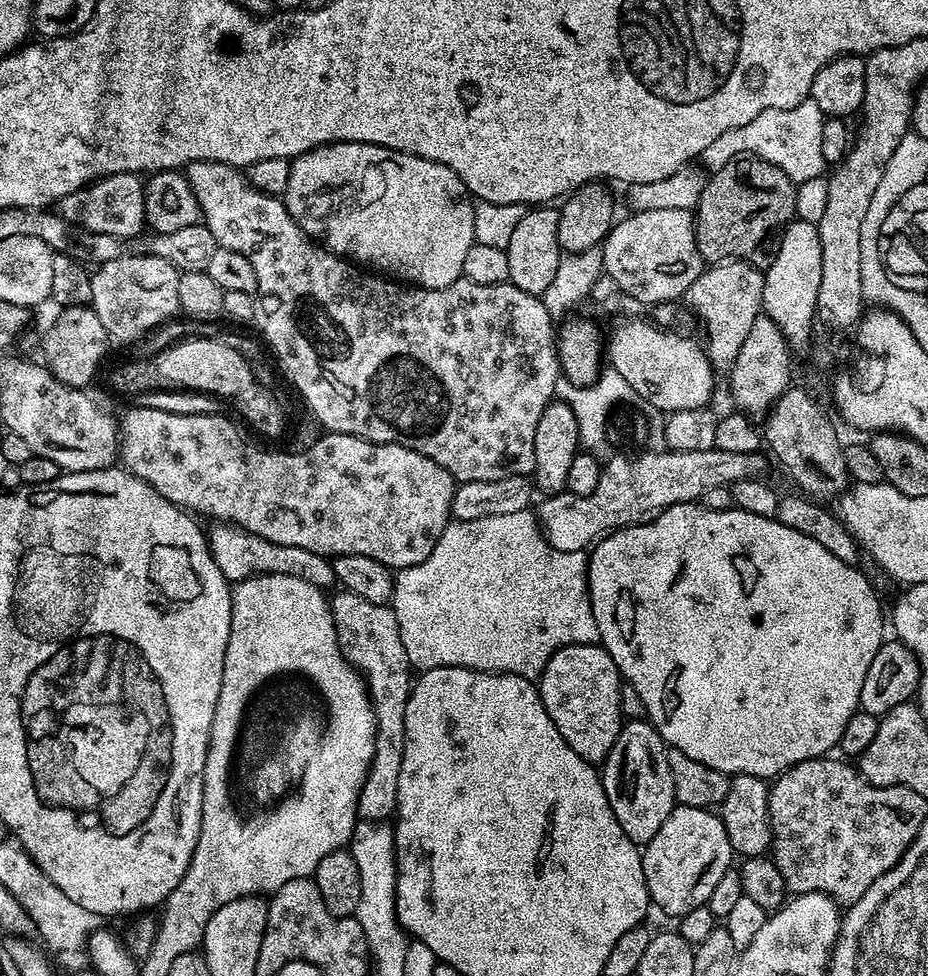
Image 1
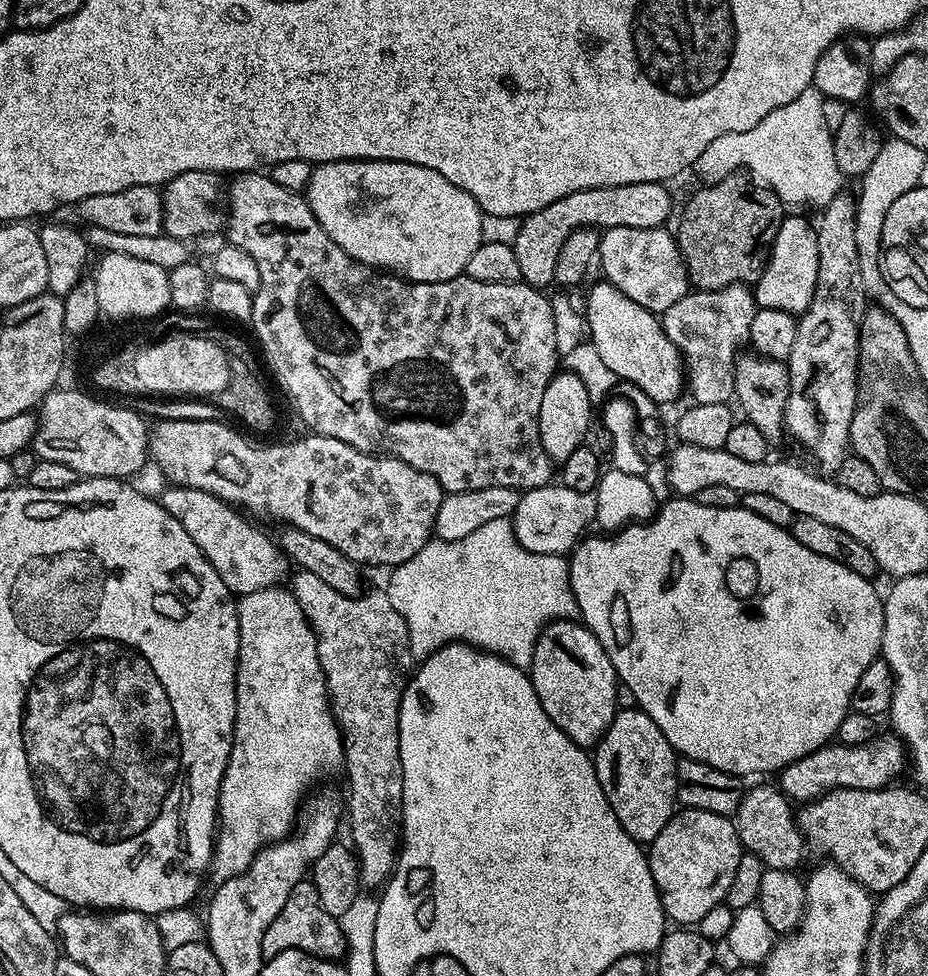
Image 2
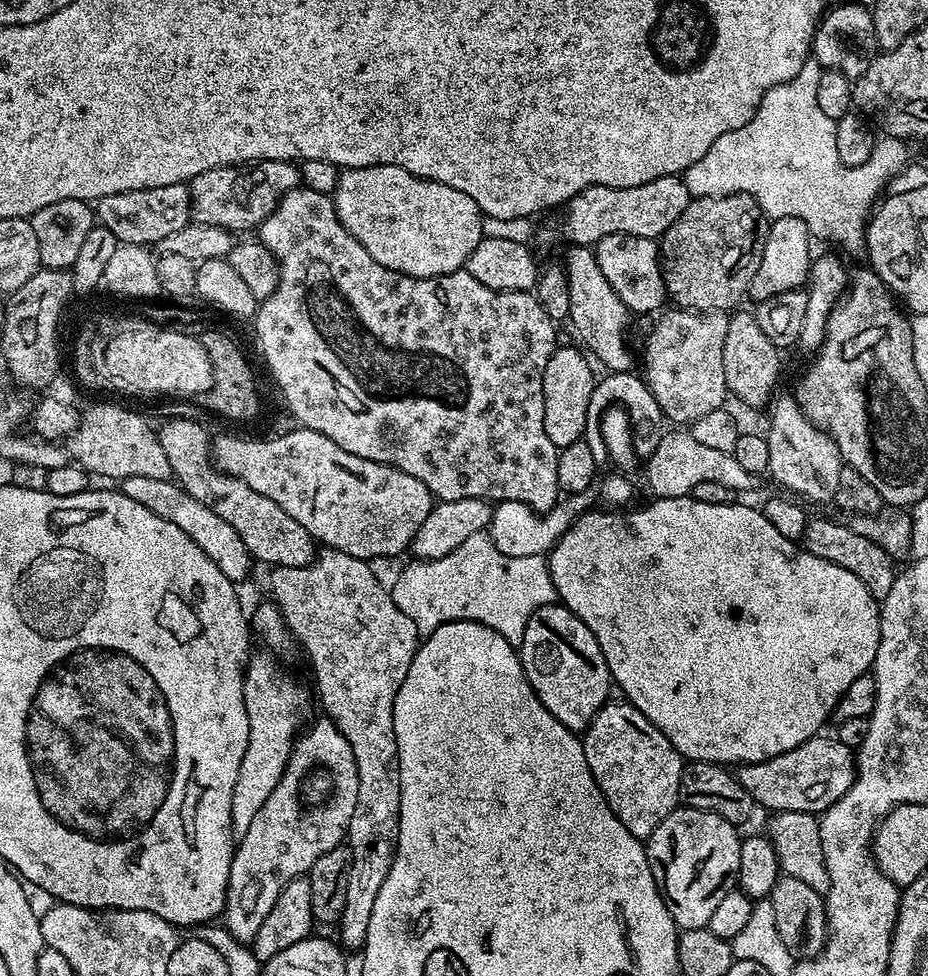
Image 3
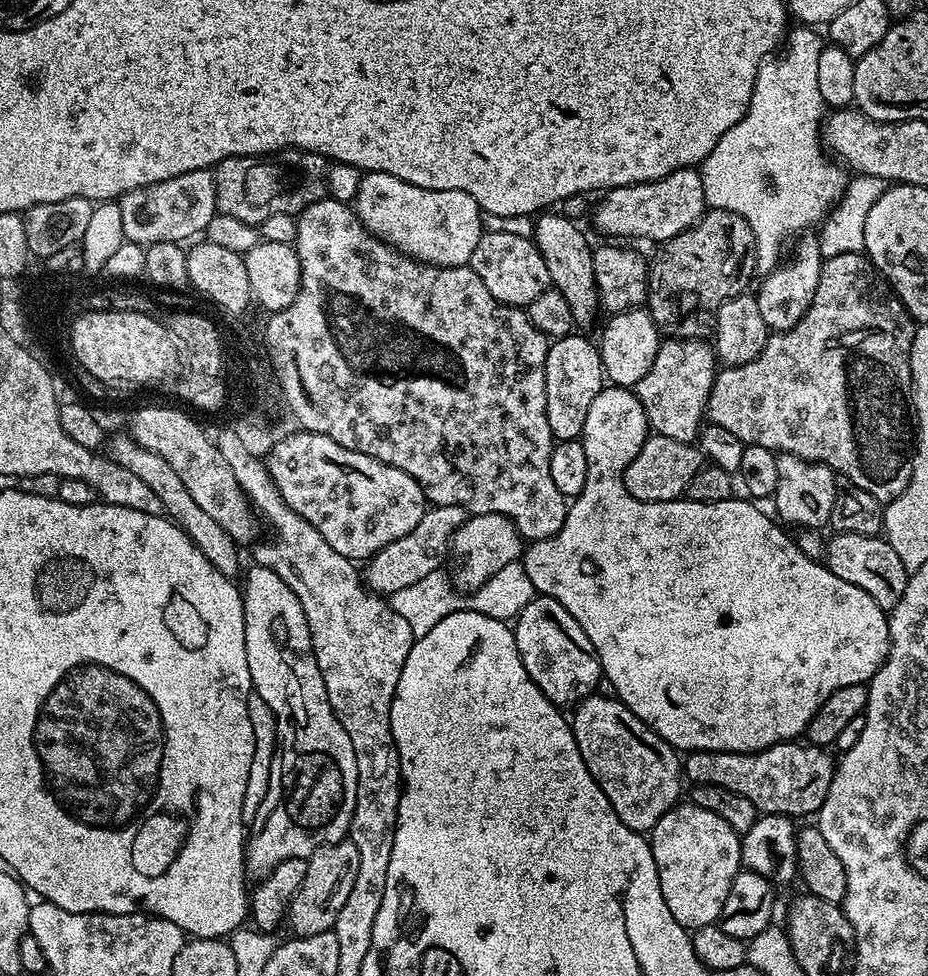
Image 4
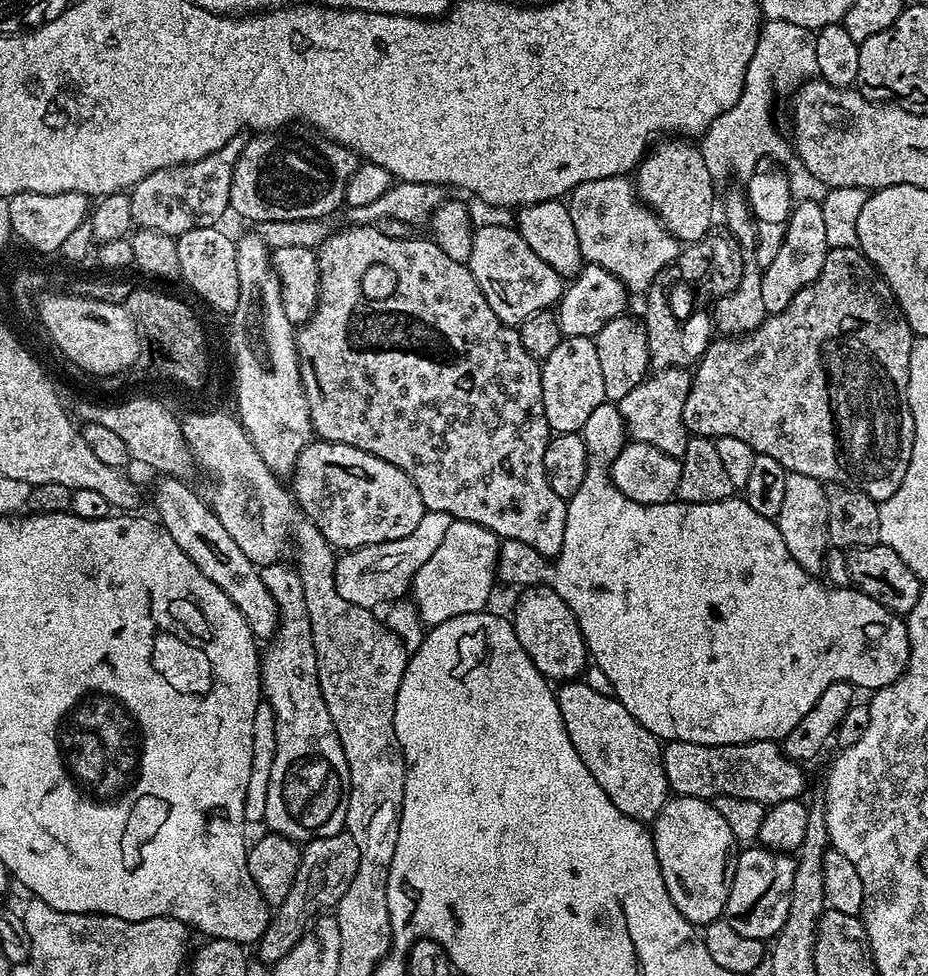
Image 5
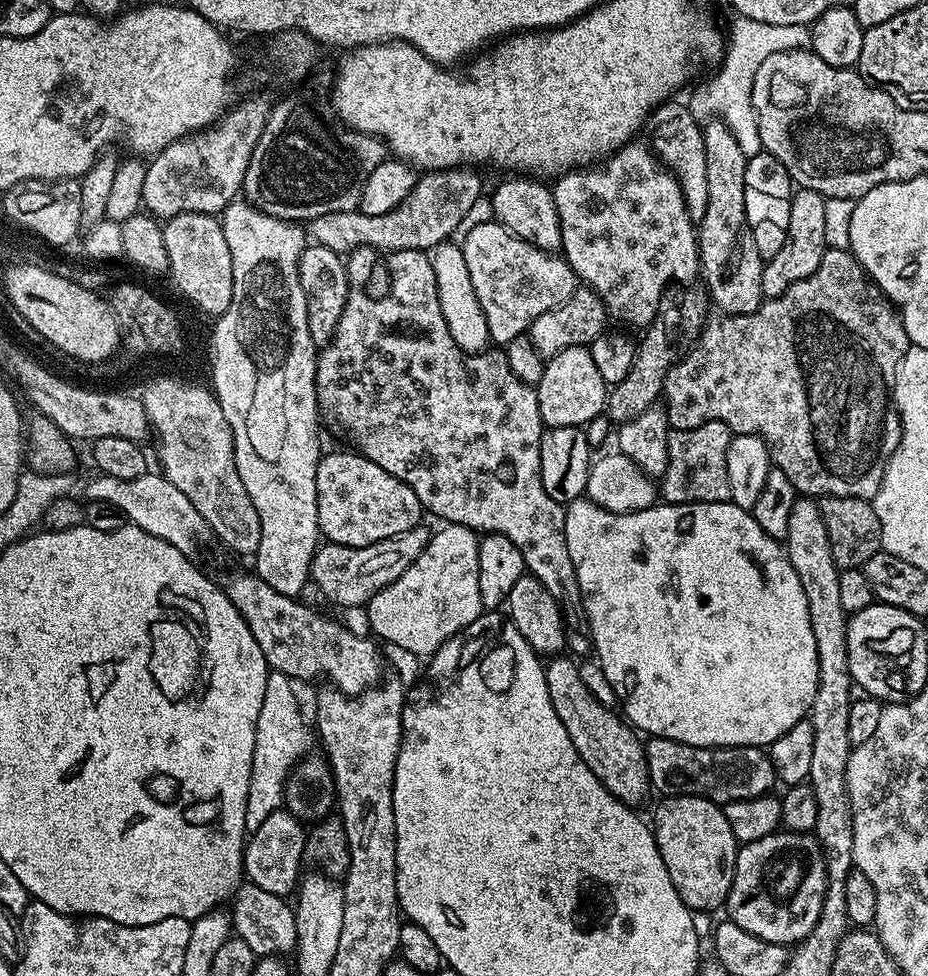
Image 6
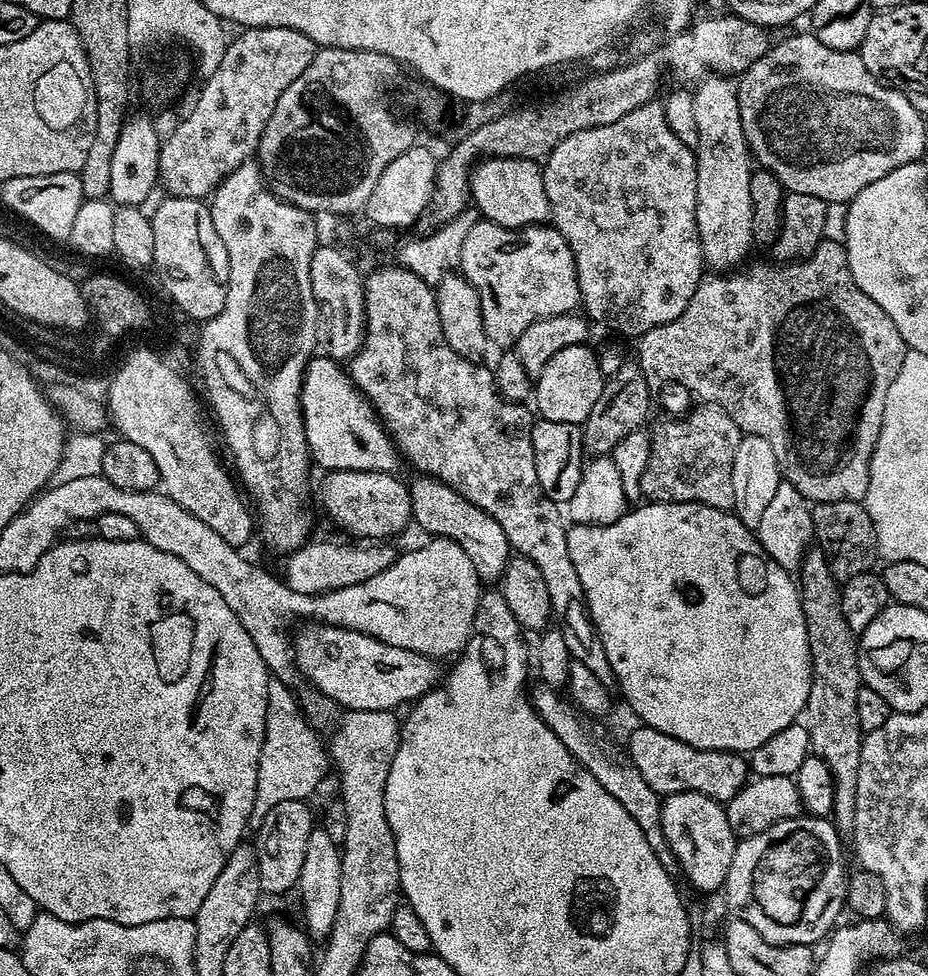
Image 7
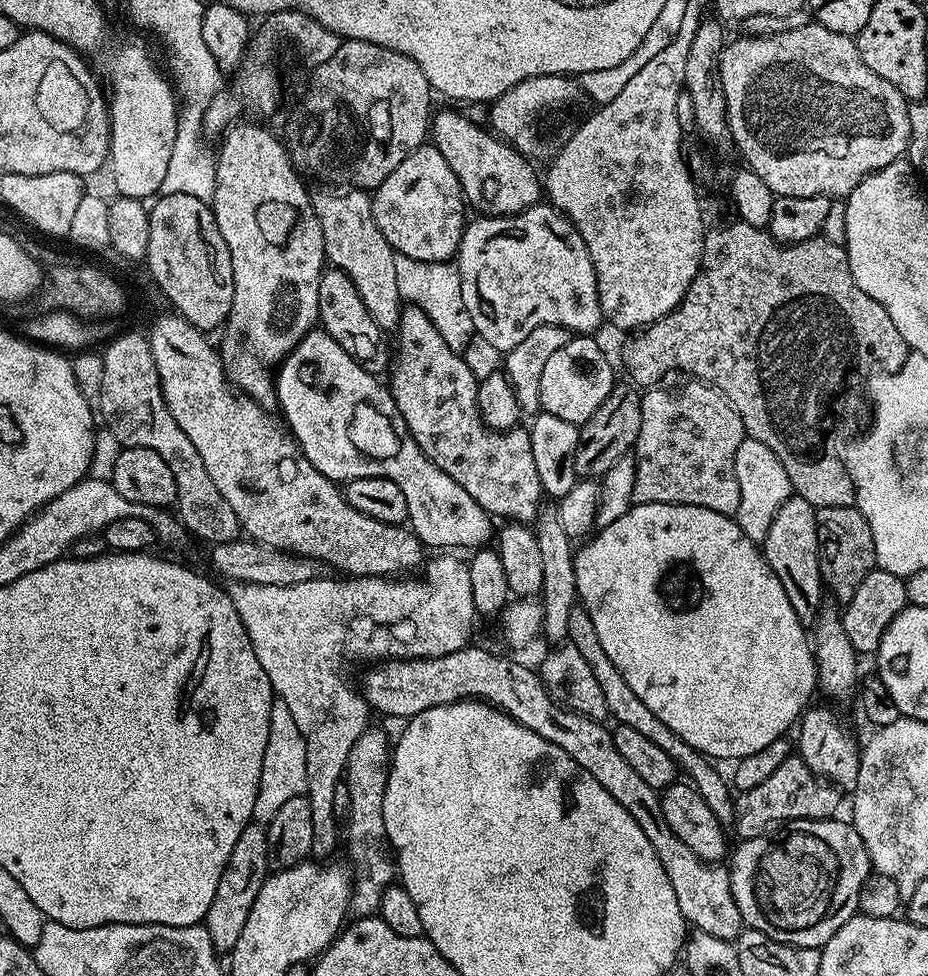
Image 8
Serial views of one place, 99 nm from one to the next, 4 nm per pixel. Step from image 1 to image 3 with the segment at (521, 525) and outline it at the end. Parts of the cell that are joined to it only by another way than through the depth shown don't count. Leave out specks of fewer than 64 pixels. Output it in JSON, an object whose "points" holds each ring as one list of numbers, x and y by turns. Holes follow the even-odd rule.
{"points":[[487,531,466,538,466,542,462,542,458,550,450,550,446,558,413,559,411,563,397,574,390,591,398,610,414,622,421,637,429,636,446,622,469,620,490,626,490,630,496,630,516,646,530,614,557,599,544,556,510,558,494,546]]}

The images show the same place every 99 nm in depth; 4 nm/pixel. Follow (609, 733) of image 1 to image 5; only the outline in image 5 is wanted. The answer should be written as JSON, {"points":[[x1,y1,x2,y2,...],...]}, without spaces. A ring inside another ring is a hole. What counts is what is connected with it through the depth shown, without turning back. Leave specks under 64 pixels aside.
{"points":[[533,584,521,592,524,593,517,598,516,609,510,613,510,619,518,634,518,642,522,642,522,650,530,654,530,662,538,666,549,682,575,681,589,667,590,657,570,606,566,606,566,602,562,602,562,598,558,598,547,584]]}

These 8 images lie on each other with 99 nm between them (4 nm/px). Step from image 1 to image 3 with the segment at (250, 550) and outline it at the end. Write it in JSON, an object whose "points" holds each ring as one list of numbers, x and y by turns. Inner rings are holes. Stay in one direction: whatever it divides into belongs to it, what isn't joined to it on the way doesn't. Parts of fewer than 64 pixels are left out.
{"points":[[135,476,119,481,118,488,126,494,126,498,134,498,134,502,146,506,146,510,166,518,166,522,174,522,174,526,178,526,182,534,189,536,194,546,198,546,198,550,202,550,202,554,206,554,206,558,210,558,210,562,214,562,214,566,218,566,218,570,222,570,226,578,234,582,241,582,240,580,247,578,250,557,242,538,238,538,238,534,234,531,234,526,218,518,218,514,214,514,210,506,202,506,198,498,190,498,190,494,186,494,184,487,176,483,175,479]]}

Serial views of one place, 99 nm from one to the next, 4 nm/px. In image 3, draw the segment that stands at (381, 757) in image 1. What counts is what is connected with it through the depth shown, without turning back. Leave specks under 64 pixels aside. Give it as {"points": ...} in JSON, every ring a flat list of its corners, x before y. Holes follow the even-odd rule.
{"points":[[324,548,306,566,272,568,272,577,268,580,272,587,271,599,288,623,288,631,292,633,295,643,304,644,304,652,312,663,312,676,316,679,316,692,324,707,323,715,333,720,346,742,350,742,350,750,354,750,354,762,358,766,358,802,354,806,354,818,350,818,346,837,347,847,352,850,350,882,346,885,346,906,338,921,339,943,345,949,352,948,348,950,363,947,366,930,370,926,370,910,374,910,378,890,382,890,382,882,386,882,386,874,390,874,392,859,396,857,400,771,398,746,394,738,394,698,398,694,398,686,402,686,406,678,406,670,410,670,410,662,422,639,414,622,398,610,391,591,380,585,372,568,373,565,367,560,359,560,333,548]]}

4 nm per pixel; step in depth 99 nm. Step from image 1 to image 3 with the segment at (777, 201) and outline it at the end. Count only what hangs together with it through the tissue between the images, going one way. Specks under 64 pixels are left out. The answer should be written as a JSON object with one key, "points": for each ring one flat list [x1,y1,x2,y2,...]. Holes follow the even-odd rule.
{"points":[[737,192,734,195,726,195,722,197,716,196,698,196,689,199,686,210,679,215,678,221,674,222,668,231,664,232,660,238,660,254,661,254,661,268,663,269,663,280,665,293,667,297,672,300,679,309,685,311,697,312,728,312,735,309,737,304,748,293,748,288,752,285,754,274,757,273,764,259,765,242,768,237,768,225,764,212,758,206,752,196,745,192]]}

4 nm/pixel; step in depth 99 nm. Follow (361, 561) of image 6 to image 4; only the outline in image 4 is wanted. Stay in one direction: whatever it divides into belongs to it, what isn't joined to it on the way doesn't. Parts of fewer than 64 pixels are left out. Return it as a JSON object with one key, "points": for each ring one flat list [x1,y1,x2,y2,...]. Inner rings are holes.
{"points":[[458,506,429,507,422,514,422,522,406,534,406,538,398,538,398,542,390,542,378,554,374,554,363,565,362,579,371,591,377,594,391,594,403,590,406,586,414,586,414,582,422,582,426,574,441,571,444,559,449,559,452,547,452,536,464,524,466,513]]}

